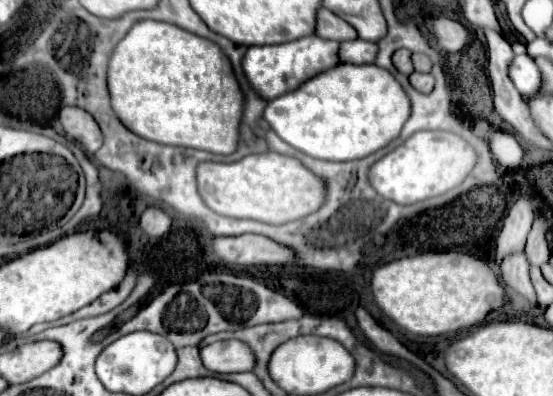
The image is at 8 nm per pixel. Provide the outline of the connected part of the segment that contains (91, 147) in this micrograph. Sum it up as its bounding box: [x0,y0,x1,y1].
[60,107,102,153]

